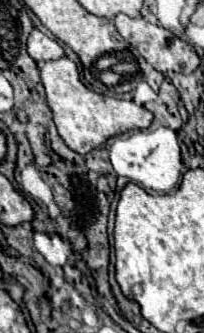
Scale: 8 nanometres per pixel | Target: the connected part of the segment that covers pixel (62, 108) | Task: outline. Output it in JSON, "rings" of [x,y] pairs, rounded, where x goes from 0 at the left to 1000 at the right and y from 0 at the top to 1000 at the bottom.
{"rings":[[[328,168],[289,180],[211,186],[191,204],[191,222],[221,258],[230,312],[250,324],[279,396],[309,414],[309,426],[377,462],[426,462],[456,444],[485,444],[495,432],[515,432],[515,420],[534,420],[544,408],[603,402],[623,390],[730,384],[750,366],[750,342],[721,324],[672,318],[652,300],[574,300],[417,264],[387,240],[368,186],[348,186]]]}

